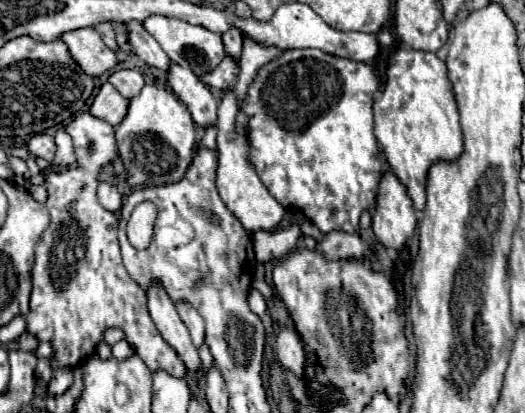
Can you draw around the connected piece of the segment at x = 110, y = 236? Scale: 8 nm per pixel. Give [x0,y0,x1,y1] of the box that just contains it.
[26,113,184,377]

